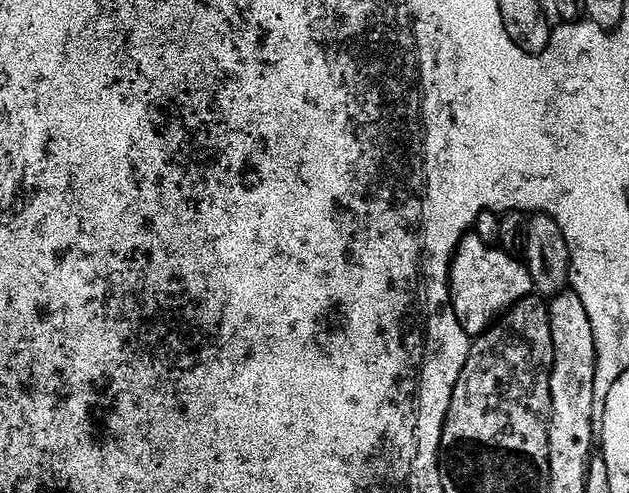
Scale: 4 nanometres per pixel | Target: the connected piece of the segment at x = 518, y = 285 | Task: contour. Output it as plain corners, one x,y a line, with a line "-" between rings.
475,231
468,233
455,250
449,278
449,304
454,307
464,331
473,339
482,337
497,319
535,293
535,284
526,264
502,247
494,249
486,245
477,234

